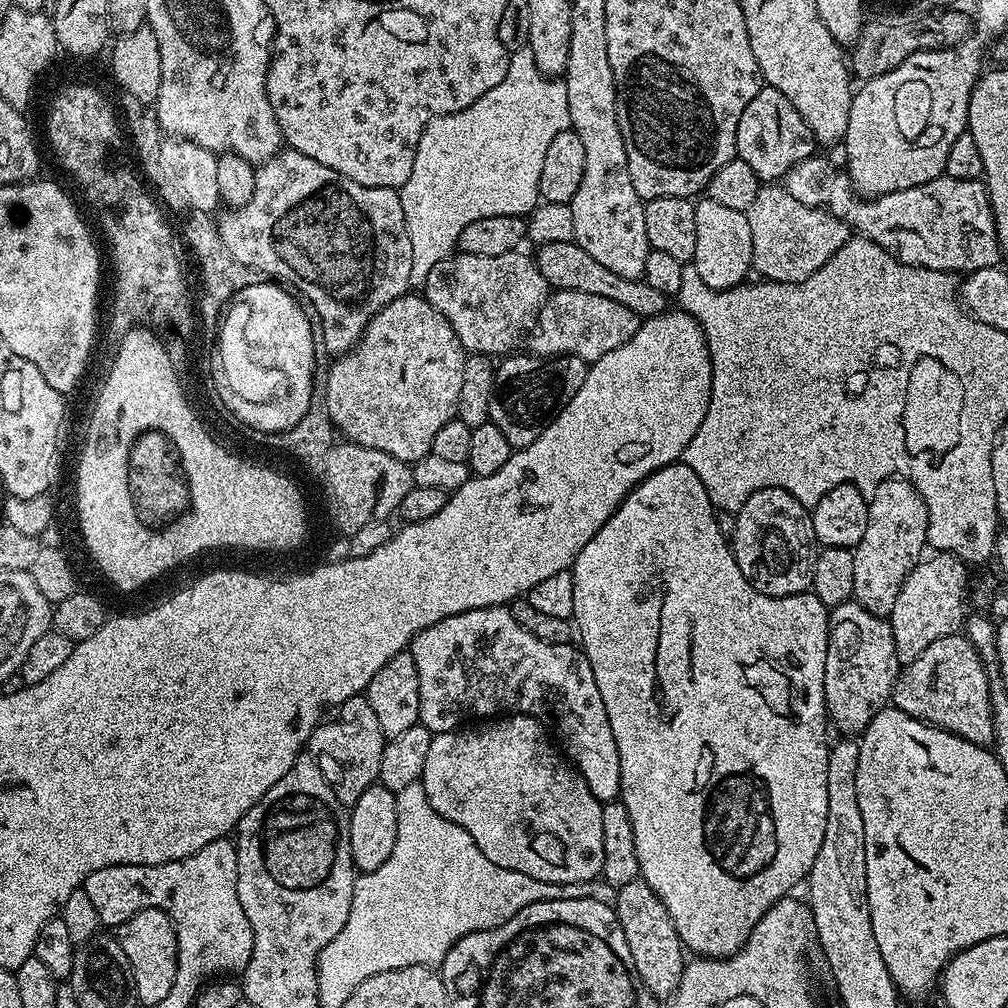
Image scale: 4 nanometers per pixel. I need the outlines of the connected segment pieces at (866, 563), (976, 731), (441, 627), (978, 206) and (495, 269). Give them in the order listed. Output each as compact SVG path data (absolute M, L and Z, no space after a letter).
M893 478L883 480L868 501L868 521L862 542L854 549L853 597L870 614L891 617L894 602L898 602L898 590L918 562L920 551L928 542L928 511L922 494L909 480Z
M967 635L938 638L914 662L901 667L892 687L891 707L975 744L991 745L996 738L992 725L992 688L984 668L987 668L985 660Z
M490 606L466 610L434 622L434 626L422 630L412 639L410 651L414 666L418 666L420 723L431 732L451 732L459 729L467 716L475 712L496 712L499 708L508 708L504 710L521 716L552 716L551 731L558 737L565 757L574 765L586 786L590 786L590 794L602 802L619 797L622 770L618 742L614 742L614 730L610 730L610 718L606 718L606 705L602 702L602 694L598 694L594 670L579 647L571 643L554 645L542 642L542 638L534 638L530 630L518 626L511 607Z
M813 154L810 158L796 163L787 172L782 178L782 186L792 198L803 205L811 208L827 208L853 231L875 241L899 257L904 264L918 265L939 272L967 274L978 269L997 267L1004 258L997 240L997 228L988 190L981 179L954 179L943 175L923 183L922 186L910 187L908 190L892 191L890 194L875 198L862 197L843 167L838 168L828 159L820 157L820 154Z
M520 250L507 252L498 254L498 258L460 254L451 261L452 273L445 284L432 278L423 285L424 299L444 315L450 326L454 326L454 334L460 339L465 353L493 358L511 353L520 331L529 327L530 321L540 311L540 305L548 299L550 285L537 270L535 259L522 253Z

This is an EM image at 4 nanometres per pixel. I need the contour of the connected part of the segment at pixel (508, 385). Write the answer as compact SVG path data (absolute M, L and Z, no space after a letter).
M509 355L496 364L494 394L490 398L490 414L488 415L491 424L498 426L498 430L502 430L502 434L506 434L506 442L510 442L510 446L514 450L530 446L530 442L534 442L534 438L538 438L538 434L542 434L542 430L546 430L549 422L564 409L566 402L570 402L570 398L574 398L574 394L578 394L578 386L582 386L582 382L586 382L586 374L590 367L589 361L577 356L516 355Z

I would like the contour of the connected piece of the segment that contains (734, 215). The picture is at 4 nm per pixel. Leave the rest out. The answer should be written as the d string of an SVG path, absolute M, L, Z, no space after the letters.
M707 198L700 199L695 201L694 226L698 226L698 242L694 242L691 267L702 278L702 282L711 288L732 288L736 284L745 283L747 276L744 275L753 271L747 212L730 210L730 206L722 206Z

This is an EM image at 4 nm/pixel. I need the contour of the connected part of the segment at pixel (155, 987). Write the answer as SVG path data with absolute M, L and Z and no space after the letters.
M160 908L138 910L118 929L118 939L126 958L130 958L130 970L134 974L136 998L141 1005L151 1006L166 998L170 986L174 986L174 974L178 970L178 946L176 927L168 913Z

